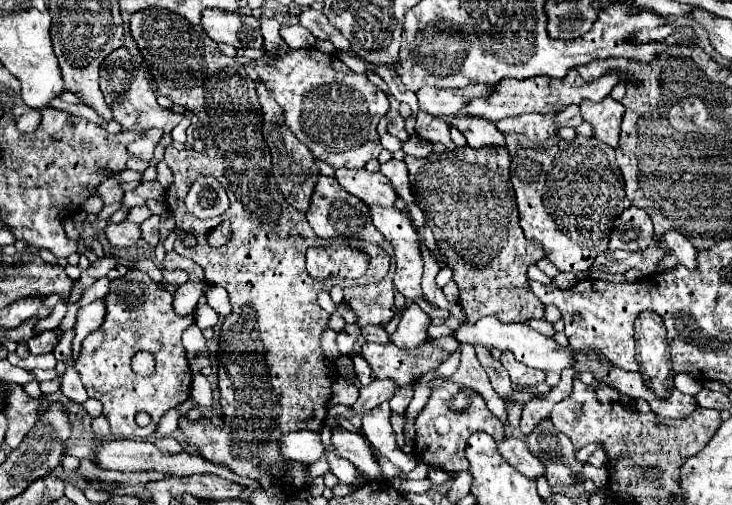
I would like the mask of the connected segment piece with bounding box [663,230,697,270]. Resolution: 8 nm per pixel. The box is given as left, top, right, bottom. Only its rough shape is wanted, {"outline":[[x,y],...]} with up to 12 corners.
{"outline":[[677,230],[663,240],[671,254],[691,270],[697,266],[695,248]]}

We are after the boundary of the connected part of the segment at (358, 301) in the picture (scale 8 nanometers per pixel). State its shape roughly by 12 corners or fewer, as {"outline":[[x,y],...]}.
{"outline":[[393,268],[379,284],[345,288],[360,327],[389,322],[397,310]]}

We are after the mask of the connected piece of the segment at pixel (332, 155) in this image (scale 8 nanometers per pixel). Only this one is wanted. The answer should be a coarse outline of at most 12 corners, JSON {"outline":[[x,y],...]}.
{"outline":[[335,54],[253,68],[291,132],[333,168],[383,150],[389,100]]}

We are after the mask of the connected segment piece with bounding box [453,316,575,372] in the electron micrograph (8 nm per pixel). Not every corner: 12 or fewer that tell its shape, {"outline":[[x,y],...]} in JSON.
{"outline":[[495,316],[463,324],[459,342],[511,350],[543,372],[575,366],[571,346]]}

